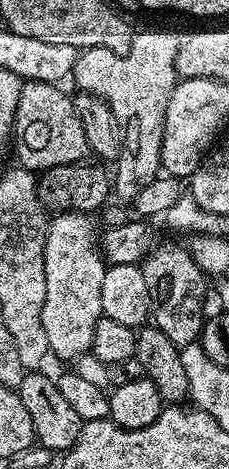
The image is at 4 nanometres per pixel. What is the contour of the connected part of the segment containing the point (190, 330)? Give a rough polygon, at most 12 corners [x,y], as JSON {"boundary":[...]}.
{"boundary":[[186,245],[139,267],[152,323],[180,349],[201,335],[205,271]]}

